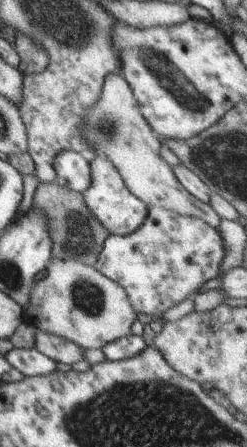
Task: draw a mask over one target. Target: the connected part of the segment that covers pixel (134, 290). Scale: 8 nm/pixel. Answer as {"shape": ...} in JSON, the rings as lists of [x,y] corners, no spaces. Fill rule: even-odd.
{"shape":[[[151,206],[147,218],[137,231],[131,235],[110,235],[105,240],[94,268],[125,290],[136,314],[161,317],[163,312],[183,302],[187,296],[193,298],[207,280],[218,277],[224,257],[224,244],[217,229],[201,218],[183,216],[164,207]]]}

